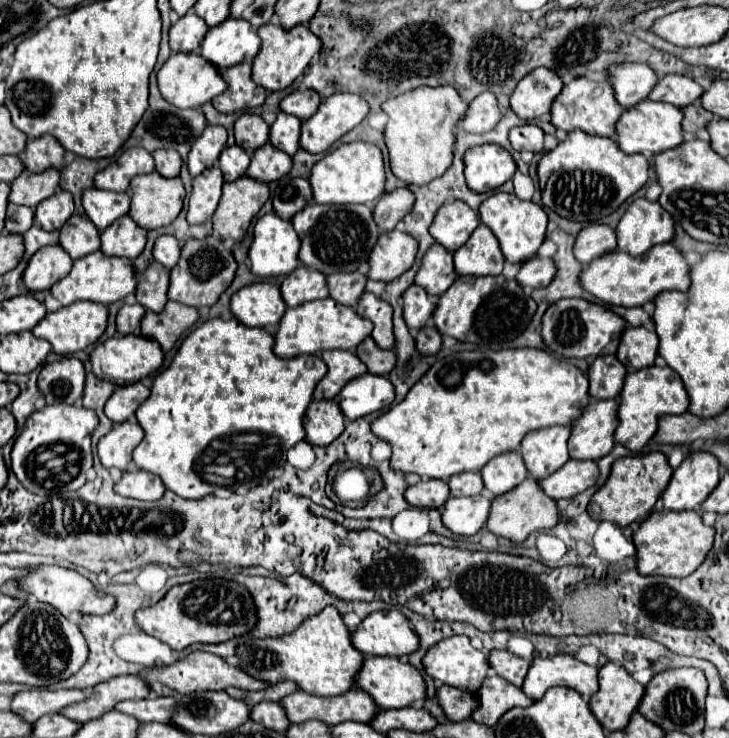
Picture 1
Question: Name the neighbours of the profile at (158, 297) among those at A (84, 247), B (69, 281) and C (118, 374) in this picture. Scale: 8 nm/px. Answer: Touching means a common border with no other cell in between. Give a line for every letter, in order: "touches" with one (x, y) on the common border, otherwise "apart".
A: apart
B: touches (136, 284)
C: apart

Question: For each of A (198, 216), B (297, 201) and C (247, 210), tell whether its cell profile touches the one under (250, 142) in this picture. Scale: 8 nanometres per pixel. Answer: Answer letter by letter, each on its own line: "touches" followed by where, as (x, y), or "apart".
A: apart
B: apart
C: apart

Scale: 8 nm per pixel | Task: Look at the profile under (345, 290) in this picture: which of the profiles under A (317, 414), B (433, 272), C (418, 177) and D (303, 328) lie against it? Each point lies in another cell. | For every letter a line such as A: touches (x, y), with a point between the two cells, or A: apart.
A: apart
B: apart
C: apart
D: touches (340, 302)

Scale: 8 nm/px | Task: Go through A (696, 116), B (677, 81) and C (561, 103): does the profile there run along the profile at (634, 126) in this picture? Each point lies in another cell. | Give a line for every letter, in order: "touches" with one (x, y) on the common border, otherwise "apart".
A: touches (681, 122)
B: touches (664, 102)
C: touches (616, 122)

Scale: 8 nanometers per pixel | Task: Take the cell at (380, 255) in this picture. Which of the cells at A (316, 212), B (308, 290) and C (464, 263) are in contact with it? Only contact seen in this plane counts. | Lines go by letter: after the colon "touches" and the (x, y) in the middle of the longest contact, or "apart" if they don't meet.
A: touches (370, 253)
B: apart
C: apart

